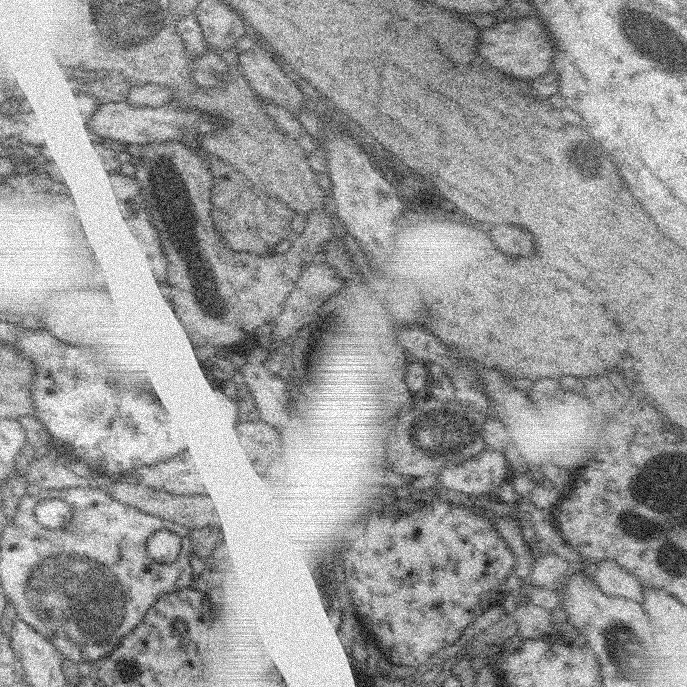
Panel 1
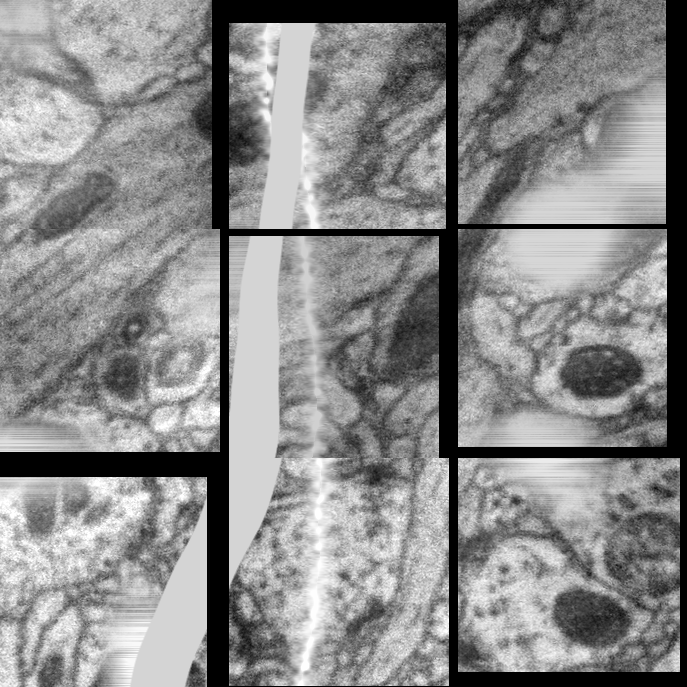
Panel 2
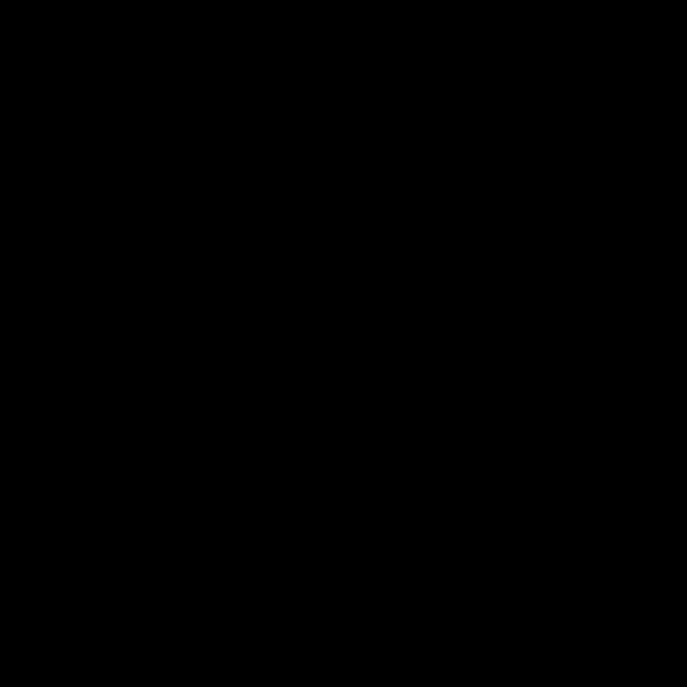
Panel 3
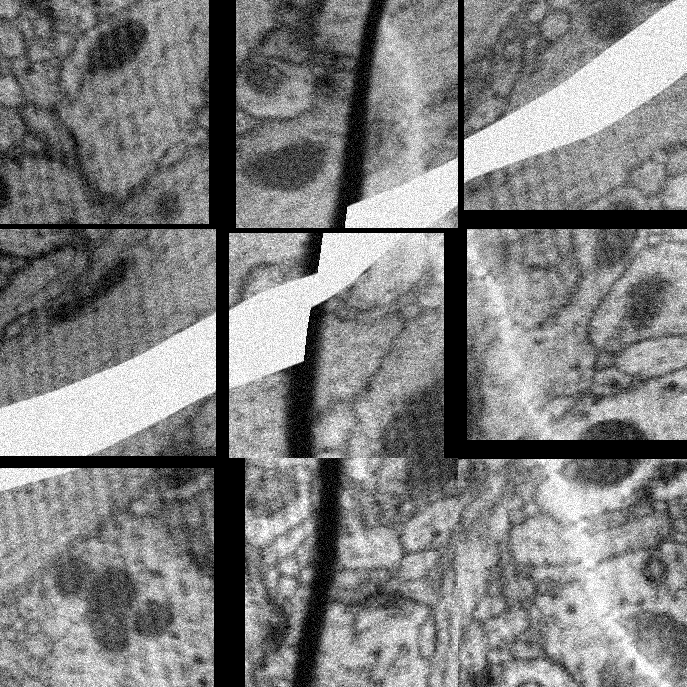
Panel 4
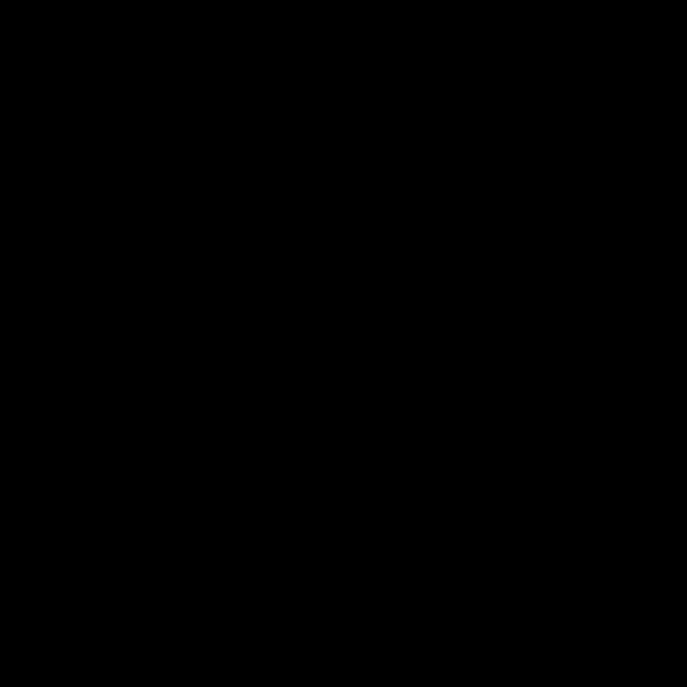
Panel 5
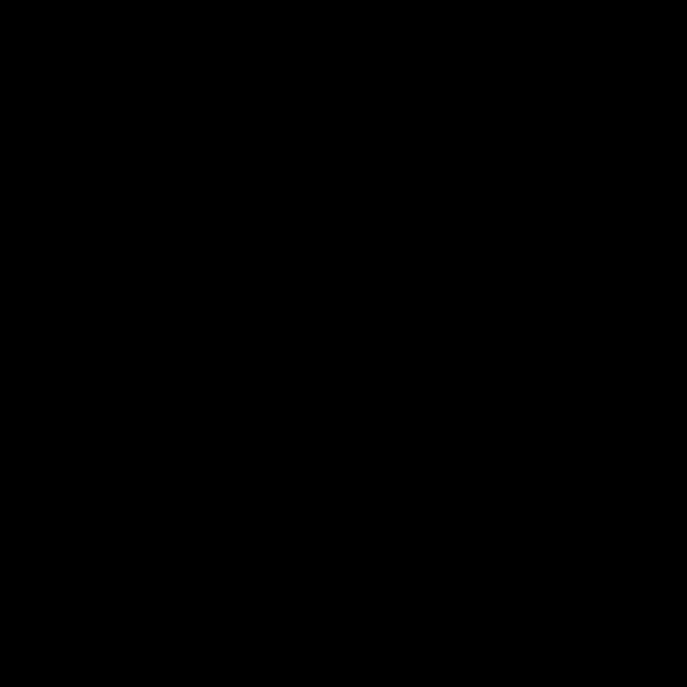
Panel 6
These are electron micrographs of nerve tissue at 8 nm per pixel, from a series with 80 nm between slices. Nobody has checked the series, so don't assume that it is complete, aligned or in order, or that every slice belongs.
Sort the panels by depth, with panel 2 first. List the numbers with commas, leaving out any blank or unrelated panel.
2, 4, 1

